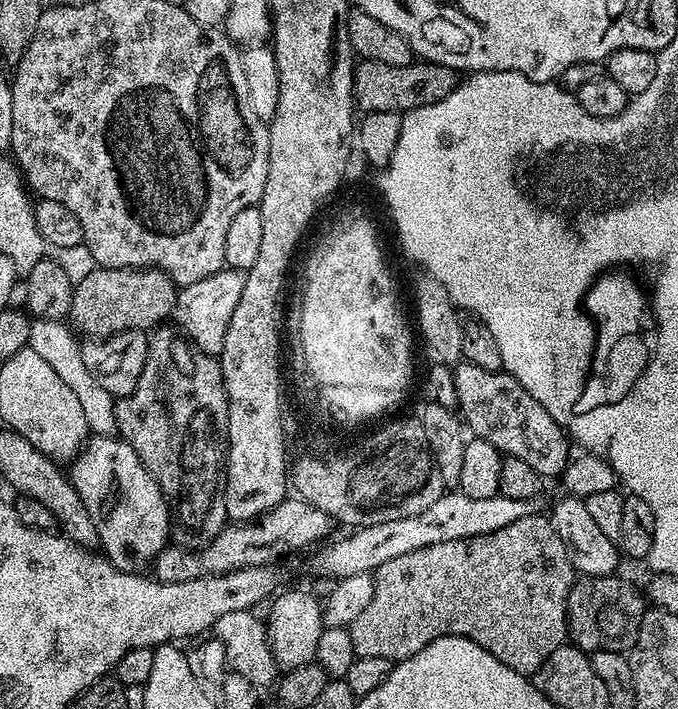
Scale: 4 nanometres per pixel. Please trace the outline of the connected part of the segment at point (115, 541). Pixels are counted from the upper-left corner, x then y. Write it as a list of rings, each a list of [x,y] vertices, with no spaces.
[[[93,435],[71,461],[70,479],[98,530],[103,555],[115,568],[124,568],[127,560],[132,559],[152,562],[169,546],[168,531],[174,528],[170,501],[125,440]]]

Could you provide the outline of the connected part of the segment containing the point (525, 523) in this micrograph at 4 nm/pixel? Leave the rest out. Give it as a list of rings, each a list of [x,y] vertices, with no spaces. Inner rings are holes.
[[[537,514],[518,518],[518,522],[510,522],[510,526],[502,526],[502,530],[494,530],[494,534],[482,534],[474,538],[458,538],[454,542],[437,542],[434,546],[422,546],[422,550],[410,550],[410,554],[402,554],[398,558],[390,558],[390,562],[382,562],[382,566],[376,569],[372,576],[374,582],[374,598],[366,605],[366,610],[354,618],[350,626],[354,638],[354,650],[357,656],[369,656],[370,658],[386,658],[393,662],[399,662],[418,654],[430,642],[434,642],[443,636],[461,636],[494,654],[498,662],[510,666],[518,674],[531,677],[554,654],[554,650],[565,647],[568,635],[568,599],[574,583],[574,569],[566,546],[562,538],[558,538],[558,530],[554,530],[551,519],[547,515]]]

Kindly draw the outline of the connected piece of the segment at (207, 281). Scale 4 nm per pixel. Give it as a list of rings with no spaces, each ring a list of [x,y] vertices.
[[[225,266],[210,278],[202,278],[202,282],[190,282],[177,291],[175,323],[179,331],[207,356],[220,355],[226,342],[230,318],[234,318],[234,309],[238,307],[238,302],[242,298],[244,278],[245,273],[241,269]]]

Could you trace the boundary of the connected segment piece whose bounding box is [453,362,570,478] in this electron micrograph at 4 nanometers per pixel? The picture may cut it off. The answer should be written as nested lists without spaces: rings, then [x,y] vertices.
[[[467,362],[455,365],[454,385],[457,386],[458,412],[467,431],[475,439],[490,442],[504,456],[522,458],[541,478],[563,477],[564,466],[570,459],[569,441],[565,429],[537,400],[530,398],[520,383],[506,371],[482,370]]]

